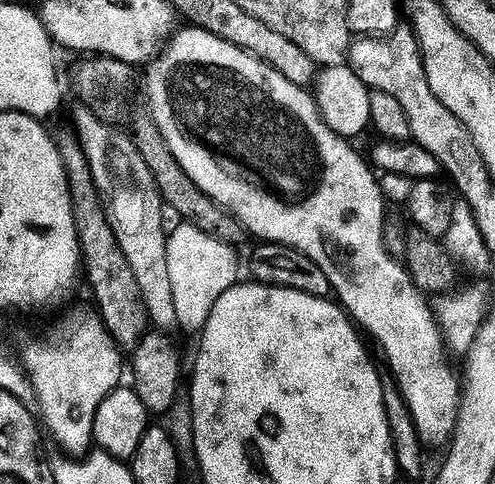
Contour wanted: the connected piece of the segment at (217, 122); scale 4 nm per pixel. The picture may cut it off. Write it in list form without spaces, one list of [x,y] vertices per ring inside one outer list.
[[[182,26],[169,40],[161,54],[148,64],[146,71],[149,72],[145,75],[145,83],[143,79],[143,91],[147,96],[149,112],[155,117],[155,125],[159,125],[159,133],[163,133],[171,153],[175,153],[175,161],[179,161],[179,165],[183,165],[183,173],[187,173],[187,177],[191,177],[191,181],[195,181],[195,185],[199,185],[199,189],[203,189],[203,193],[207,197],[211,197],[211,201],[215,201],[224,211],[234,215],[245,226],[246,232],[252,238],[254,235],[257,241],[281,243],[285,247],[295,249],[299,253],[311,257],[311,261],[315,261],[315,265],[319,265],[319,269],[323,269],[323,273],[327,273],[327,281],[332,294],[339,300],[340,306],[362,332],[367,335],[369,333],[370,340],[373,338],[381,346],[381,355],[385,358],[386,365],[389,366],[390,373],[388,374],[395,380],[405,398],[422,444],[426,448],[441,446],[444,448],[452,440],[453,433],[457,429],[457,414],[461,408],[463,383],[458,372],[456,375],[452,365],[445,360],[447,342],[426,292],[422,291],[415,282],[414,276],[407,270],[406,264],[398,261],[389,251],[387,230],[385,231],[387,200],[381,190],[378,176],[375,174],[374,168],[367,162],[366,156],[364,159],[353,148],[354,144],[350,140],[346,139],[344,135],[335,134],[325,124],[316,98],[306,88],[287,81],[287,77],[283,77],[283,73],[279,73],[274,67],[267,65],[249,51],[239,49],[239,45],[231,45],[231,41],[223,41],[201,27]]]

